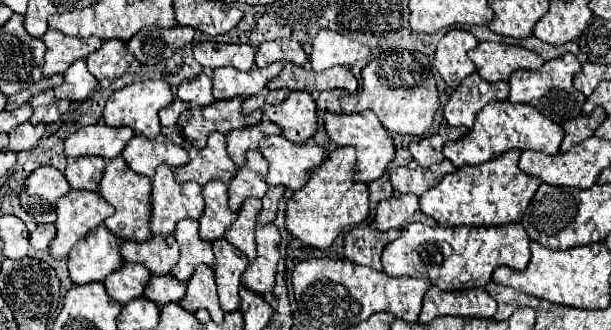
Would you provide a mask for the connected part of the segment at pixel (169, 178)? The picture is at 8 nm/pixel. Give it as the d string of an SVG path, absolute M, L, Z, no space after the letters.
M166 164L156 168L152 178L151 220L149 228L153 236L169 236L175 232L175 224L183 218L199 220L203 214L202 186L196 182L179 184Z

